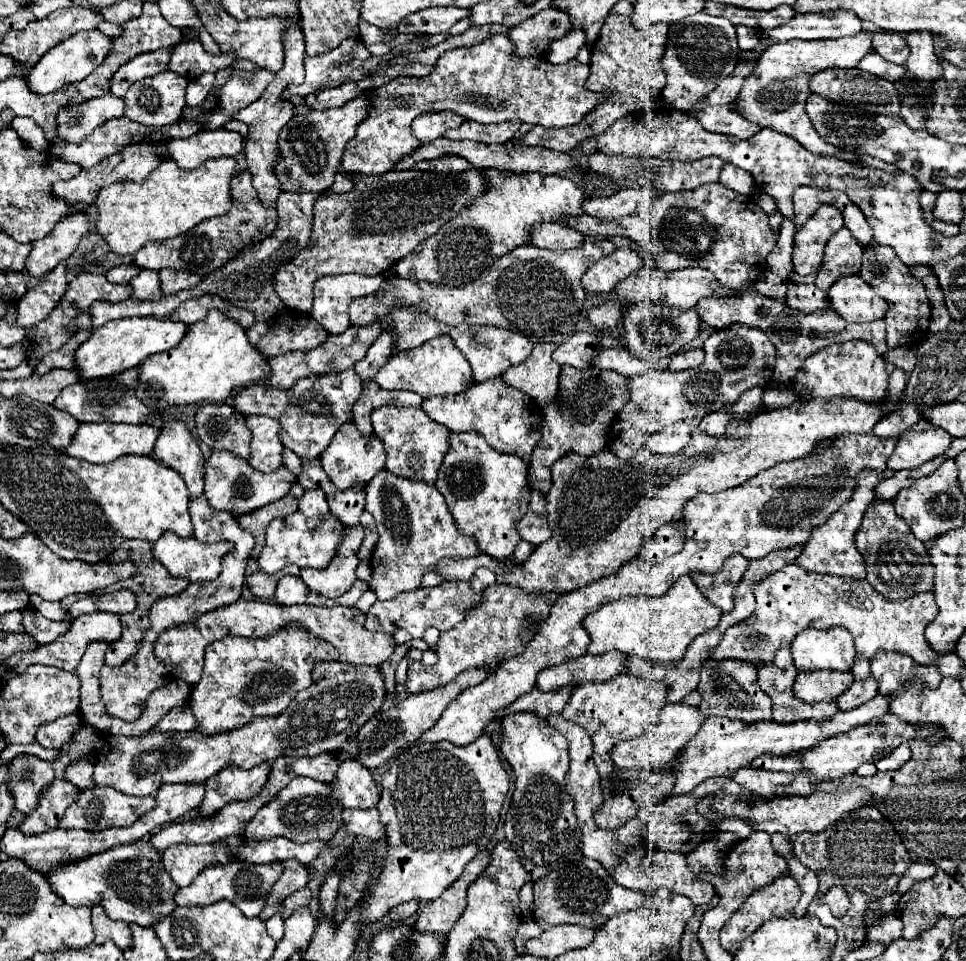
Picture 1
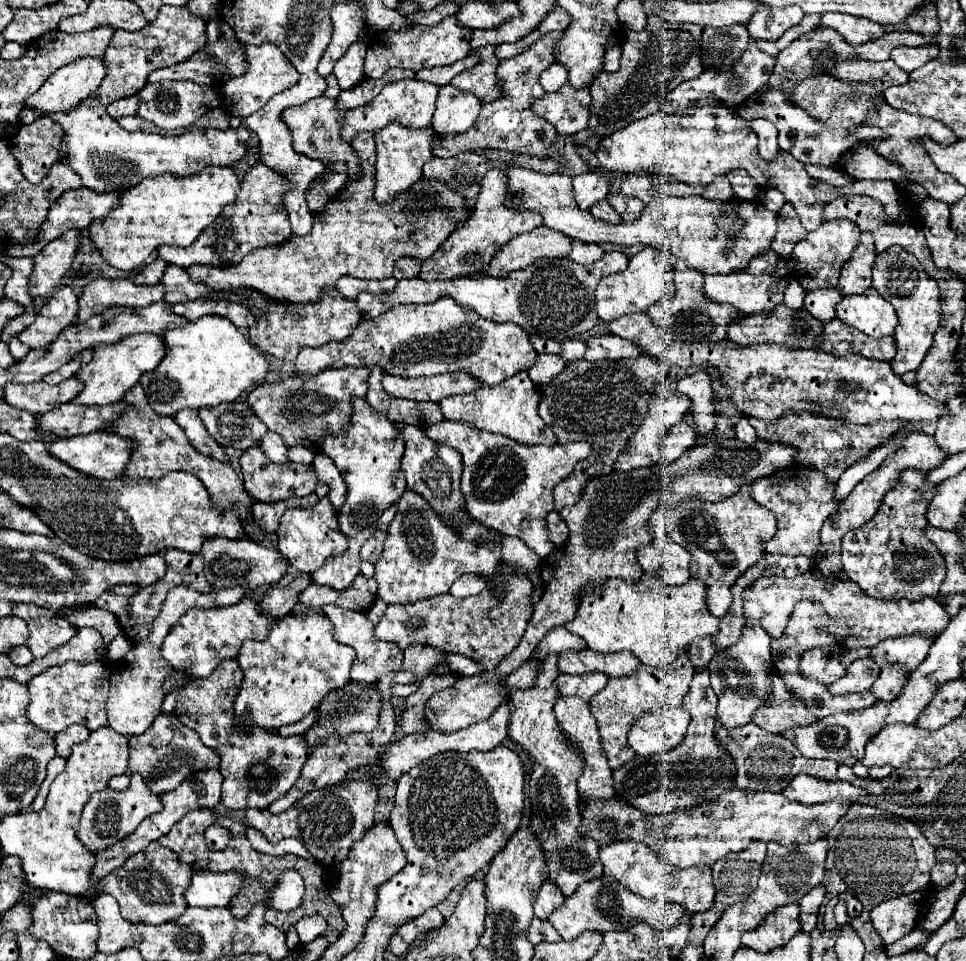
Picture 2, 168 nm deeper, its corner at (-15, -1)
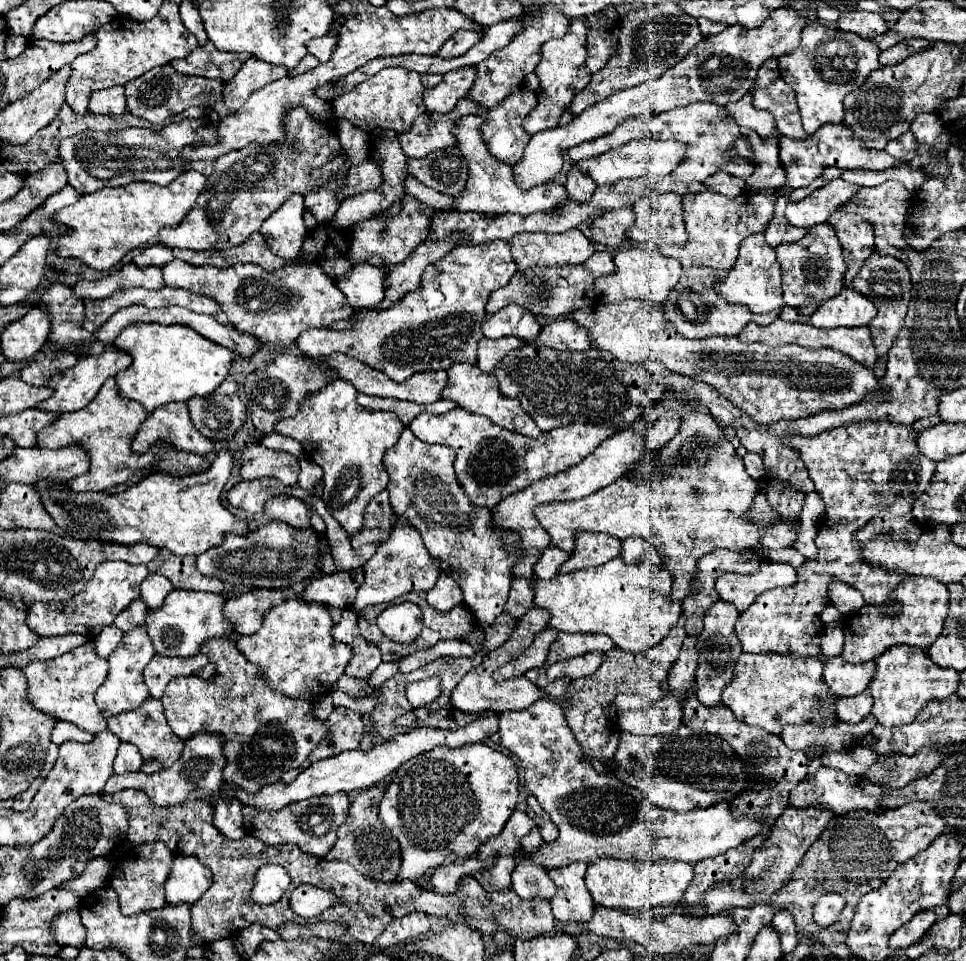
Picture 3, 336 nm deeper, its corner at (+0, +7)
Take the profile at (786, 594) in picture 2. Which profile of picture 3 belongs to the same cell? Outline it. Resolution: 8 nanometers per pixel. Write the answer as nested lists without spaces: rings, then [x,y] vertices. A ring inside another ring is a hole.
[[[764,561],[750,575],[724,573],[722,577],[716,579],[716,591],[722,600],[734,604],[742,613],[766,589],[790,587],[794,583],[796,583],[796,569],[792,565]]]

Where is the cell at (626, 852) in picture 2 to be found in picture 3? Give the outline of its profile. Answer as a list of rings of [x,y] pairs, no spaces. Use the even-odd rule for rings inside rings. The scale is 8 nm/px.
[[[598,859],[586,869],[586,887],[596,905],[604,907],[658,907],[678,901],[692,881],[692,865],[676,859],[664,861],[620,861]]]

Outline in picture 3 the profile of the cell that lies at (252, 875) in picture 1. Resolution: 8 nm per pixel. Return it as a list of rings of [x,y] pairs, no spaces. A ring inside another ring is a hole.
[[[176,855],[172,871],[164,885],[166,903],[194,905],[212,885],[212,871],[192,855]]]

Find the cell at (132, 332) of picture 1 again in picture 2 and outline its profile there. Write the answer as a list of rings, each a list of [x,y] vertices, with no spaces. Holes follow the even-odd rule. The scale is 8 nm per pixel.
[[[137,333],[119,341],[119,345],[101,345],[93,351],[93,359],[79,369],[77,377],[85,381],[83,391],[73,399],[81,405],[107,405],[119,401],[145,371],[153,371],[167,353],[167,345],[161,335],[155,333]]]

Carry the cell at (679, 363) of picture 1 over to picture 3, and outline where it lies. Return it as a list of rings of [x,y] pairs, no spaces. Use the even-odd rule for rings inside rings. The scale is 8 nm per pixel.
[[[688,411],[678,435],[666,447],[662,447],[662,459],[678,461],[672,457],[678,457],[674,453],[678,453],[682,441],[688,437],[706,437],[708,441],[718,443],[720,449],[714,447],[712,453],[708,449],[708,455],[700,455],[704,459],[696,459],[692,465],[676,463],[672,467],[664,467],[664,475],[660,475],[660,479],[654,479],[650,485],[632,483],[632,479],[628,481],[628,477],[620,477],[612,485],[584,499],[538,505],[534,509],[536,517],[540,525],[548,529],[552,545],[564,551],[572,551],[574,535],[578,531],[598,531],[614,535],[618,539],[638,535],[652,545],[656,535],[656,547],[660,547],[658,551],[662,555],[664,569],[668,569],[668,573],[672,573],[674,577],[670,593],[672,601],[682,601],[690,593],[688,585],[696,573],[696,563],[702,555],[722,547],[742,551],[744,547],[756,545],[760,539],[760,529],[742,517],[756,497],[756,481],[746,473],[742,459],[736,455],[736,449],[708,413]]]

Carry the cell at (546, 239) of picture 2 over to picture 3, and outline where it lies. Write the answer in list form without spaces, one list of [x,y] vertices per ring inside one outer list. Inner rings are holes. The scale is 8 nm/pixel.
[[[496,239],[474,247],[458,245],[444,259],[426,267],[420,287],[394,307],[380,313],[356,311],[354,329],[308,329],[296,345],[306,357],[344,353],[386,373],[392,381],[404,381],[420,371],[448,369],[456,361],[474,365],[478,341],[484,337],[480,325],[486,317],[488,295],[504,287],[514,273],[516,263],[508,241]]]

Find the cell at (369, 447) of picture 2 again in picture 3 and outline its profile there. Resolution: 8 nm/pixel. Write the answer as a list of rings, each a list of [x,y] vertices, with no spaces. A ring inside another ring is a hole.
[[[334,379],[332,383],[324,385],[324,389],[318,389],[316,393],[308,393],[306,399],[300,401],[300,411],[296,415],[292,415],[288,419],[280,419],[274,425],[276,433],[298,439],[304,447],[304,453],[312,455],[314,463],[318,463],[322,467],[322,471],[324,471],[322,499],[326,503],[328,511],[334,515],[336,521],[340,521],[344,525],[344,529],[348,531],[350,537],[354,537],[356,531],[362,527],[362,515],[364,515],[368,501],[374,495],[378,495],[380,491],[384,491],[388,485],[388,473],[384,471],[382,457],[384,457],[386,449],[396,445],[402,429],[404,429],[404,425],[394,413],[370,411],[370,409],[364,409],[362,405],[358,405],[356,389],[348,381],[342,381],[342,379]]]

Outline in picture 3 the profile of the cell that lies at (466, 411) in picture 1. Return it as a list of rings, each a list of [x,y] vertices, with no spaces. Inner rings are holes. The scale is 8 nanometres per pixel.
[[[450,365],[448,377],[450,377],[450,383],[444,389],[444,399],[456,401],[462,409],[466,409],[470,413],[484,415],[492,423],[496,423],[496,425],[500,425],[508,431],[514,431],[514,433],[520,433],[520,435],[526,435],[526,437],[540,437],[542,435],[542,431],[534,423],[534,419],[520,407],[520,401],[504,397],[500,393],[498,381],[492,373],[482,373],[478,369],[478,365]]]

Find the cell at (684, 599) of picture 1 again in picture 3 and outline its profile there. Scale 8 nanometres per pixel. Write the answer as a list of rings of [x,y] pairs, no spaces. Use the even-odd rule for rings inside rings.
[[[614,557],[600,567],[558,573],[552,581],[536,579],[532,591],[534,605],[550,613],[548,625],[552,629],[568,633],[604,633],[616,647],[640,655],[660,643],[682,615],[682,605],[668,599],[672,581],[672,575],[658,565],[626,565],[622,557]]]

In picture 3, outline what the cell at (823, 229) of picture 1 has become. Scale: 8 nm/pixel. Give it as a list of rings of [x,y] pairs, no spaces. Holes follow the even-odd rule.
[[[826,223],[814,225],[808,229],[808,233],[798,243],[786,243],[776,247],[778,263],[782,267],[782,289],[784,289],[784,303],[788,307],[800,309],[814,301],[816,305],[822,305],[828,301],[828,297],[836,297],[844,289],[844,273],[846,263],[842,257],[842,249],[838,243],[838,237],[834,229]],[[812,297],[812,299],[806,299]]]

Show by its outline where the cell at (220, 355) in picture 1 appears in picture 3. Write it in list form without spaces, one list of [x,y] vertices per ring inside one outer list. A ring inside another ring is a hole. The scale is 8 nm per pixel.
[[[132,323],[112,345],[132,357],[132,365],[116,375],[118,393],[124,399],[138,401],[146,413],[152,413],[172,401],[188,401],[190,397],[210,395],[226,379],[234,357],[228,349],[214,345],[184,325],[164,327],[158,323]]]

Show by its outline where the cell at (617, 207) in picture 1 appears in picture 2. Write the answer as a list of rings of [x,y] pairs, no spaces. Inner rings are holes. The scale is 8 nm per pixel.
[[[603,199],[603,201],[599,201],[599,203],[595,203],[593,207],[591,207],[591,213],[597,217],[597,219],[603,219],[603,221],[607,221],[607,223],[617,223],[617,225],[621,225],[623,223],[623,217],[619,217],[619,213],[615,213],[615,209]]]

